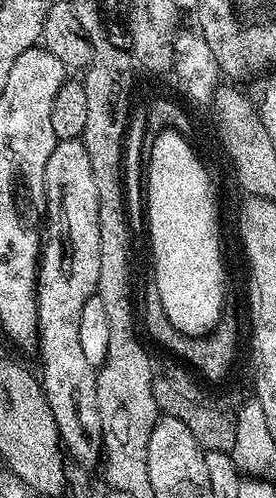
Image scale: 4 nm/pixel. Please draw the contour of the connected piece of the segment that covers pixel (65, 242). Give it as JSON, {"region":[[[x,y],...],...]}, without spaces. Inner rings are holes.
{"region":[[[81,139],[59,140],[55,143],[52,154],[48,158],[48,166],[44,166],[44,194],[46,195],[46,214],[44,217],[44,243],[38,261],[38,277],[36,279],[36,291],[38,293],[38,338],[36,341],[36,353],[42,359],[42,372],[40,371],[40,383],[48,406],[52,410],[52,418],[56,418],[58,438],[62,442],[63,449],[74,458],[73,463],[77,467],[93,470],[99,467],[104,456],[102,446],[102,423],[100,422],[100,410],[96,402],[96,378],[97,371],[85,360],[83,350],[80,347],[80,310],[84,308],[84,302],[95,295],[98,279],[100,278],[100,214],[98,213],[98,199],[96,198],[96,178],[92,178],[92,162],[88,162],[88,150],[83,146]]]}

